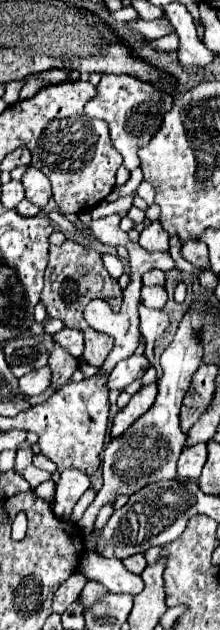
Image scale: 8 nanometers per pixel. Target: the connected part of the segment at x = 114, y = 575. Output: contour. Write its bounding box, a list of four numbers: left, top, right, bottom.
[82,549,144,595]

